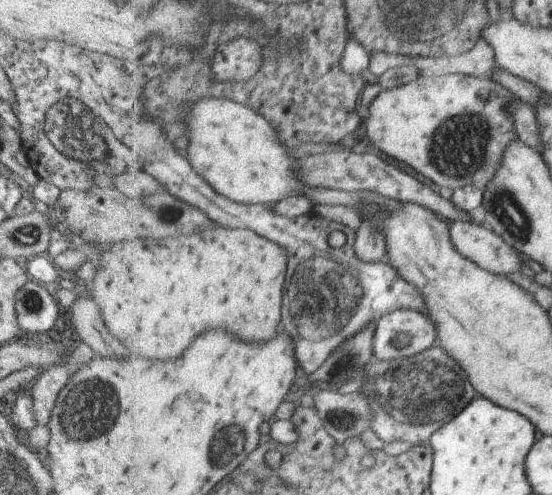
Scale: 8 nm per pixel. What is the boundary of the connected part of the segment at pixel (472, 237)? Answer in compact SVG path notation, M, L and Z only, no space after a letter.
M456 220L451 224L450 234L457 250L483 270L502 277L521 272L523 258L519 251L485 223Z

